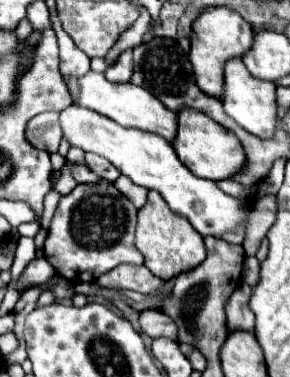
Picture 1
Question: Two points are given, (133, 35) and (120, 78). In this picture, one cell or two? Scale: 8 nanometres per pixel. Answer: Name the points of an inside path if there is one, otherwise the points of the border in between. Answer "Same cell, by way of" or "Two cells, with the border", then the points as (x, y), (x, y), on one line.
Two cells, with the border (109, 67), (112, 66), (112, 64), (114, 64), (114, 62), (118, 59), (118, 56), (122, 52), (125, 52), (127, 49), (133, 49)

